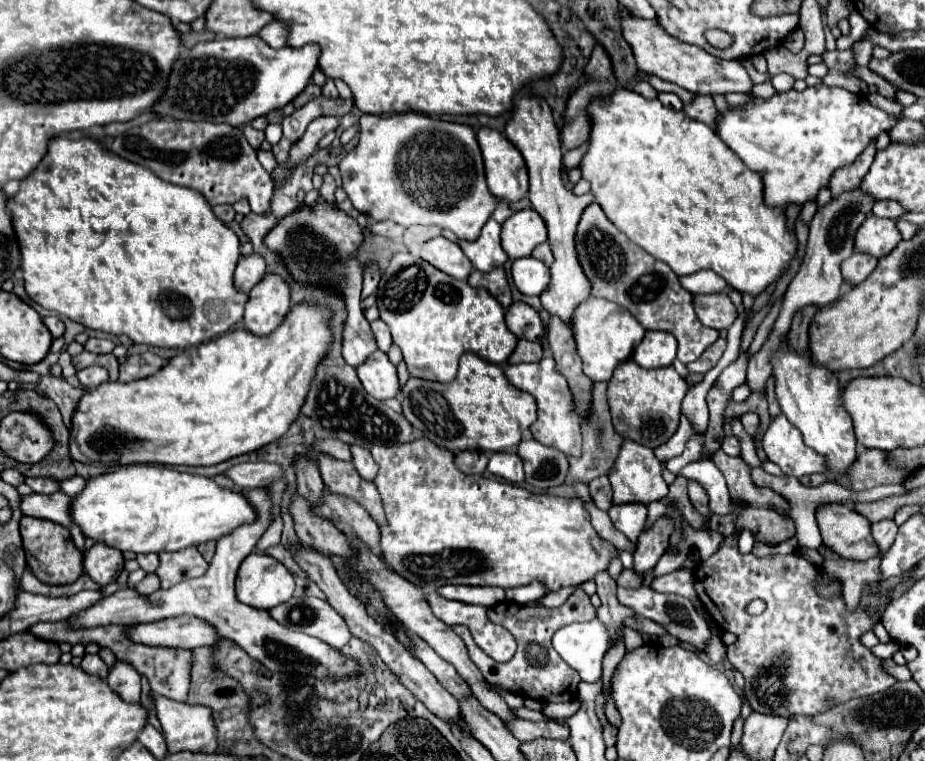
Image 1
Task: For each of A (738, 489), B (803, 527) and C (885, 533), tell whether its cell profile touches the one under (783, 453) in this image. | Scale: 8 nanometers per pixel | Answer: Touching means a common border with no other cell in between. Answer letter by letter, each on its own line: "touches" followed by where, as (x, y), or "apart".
A: apart
B: touches (791, 476)
C: apart

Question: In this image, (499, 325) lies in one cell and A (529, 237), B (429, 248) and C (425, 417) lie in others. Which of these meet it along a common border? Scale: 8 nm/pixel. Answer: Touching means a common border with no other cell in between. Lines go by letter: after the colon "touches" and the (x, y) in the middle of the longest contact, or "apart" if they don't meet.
A: apart
B: touches (442, 270)
C: touches (457, 368)

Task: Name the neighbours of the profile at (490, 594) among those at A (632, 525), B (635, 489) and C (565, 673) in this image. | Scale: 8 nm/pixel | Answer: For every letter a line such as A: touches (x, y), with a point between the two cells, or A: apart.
A: apart
B: apart
C: touches (495, 604)

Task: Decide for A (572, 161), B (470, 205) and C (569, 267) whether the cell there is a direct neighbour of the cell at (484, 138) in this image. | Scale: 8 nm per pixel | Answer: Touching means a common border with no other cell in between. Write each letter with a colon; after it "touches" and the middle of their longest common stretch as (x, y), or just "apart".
A: apart
B: touches (483, 167)
C: touches (522, 158)

